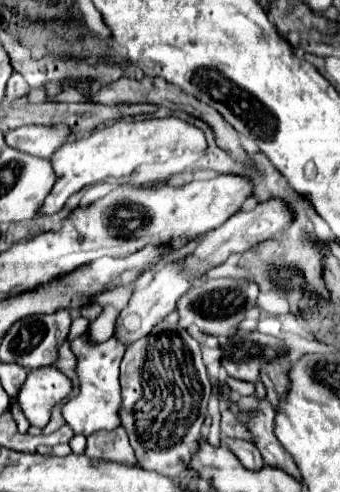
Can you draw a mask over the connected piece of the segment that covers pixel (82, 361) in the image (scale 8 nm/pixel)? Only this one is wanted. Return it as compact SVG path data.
M85 334L71 342L71 350L77 356L77 374L79 374L79 394L67 404L63 404L63 418L73 428L75 434L89 436L95 430L113 430L121 424L119 420L119 404L121 404L121 388L119 388L119 364L125 354L125 344L109 338L103 344L89 346Z

